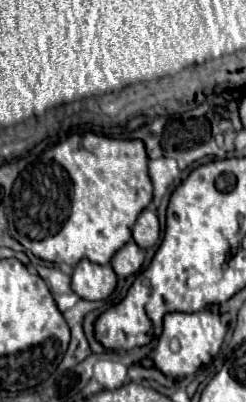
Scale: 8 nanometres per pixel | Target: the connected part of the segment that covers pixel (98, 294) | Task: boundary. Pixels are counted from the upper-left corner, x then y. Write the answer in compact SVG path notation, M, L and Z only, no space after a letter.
M81 259L73 269L73 291L87 301L107 299L117 287L117 275L111 265L97 265L89 259Z

